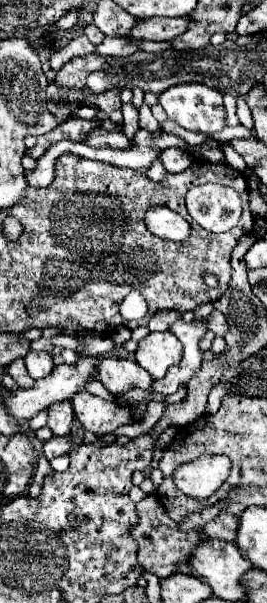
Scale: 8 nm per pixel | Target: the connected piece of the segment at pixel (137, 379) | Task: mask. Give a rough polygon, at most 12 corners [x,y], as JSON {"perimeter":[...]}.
{"perimeter":[[104,357],[98,381],[116,395],[150,389],[154,379],[136,361]]}

